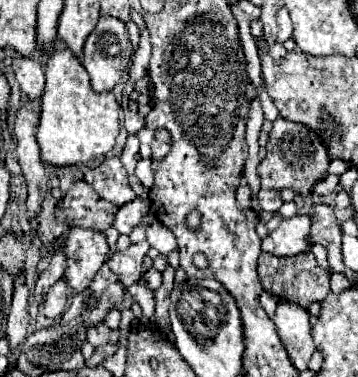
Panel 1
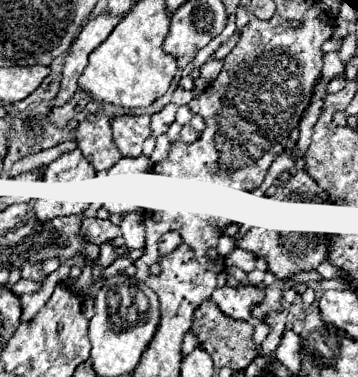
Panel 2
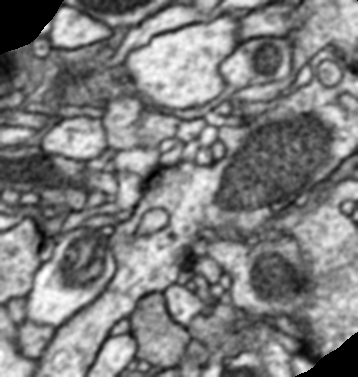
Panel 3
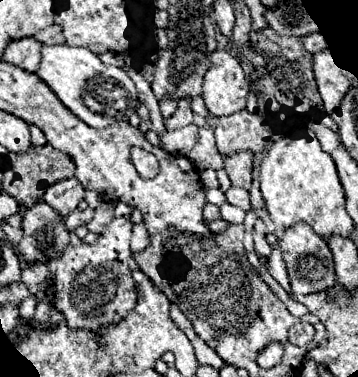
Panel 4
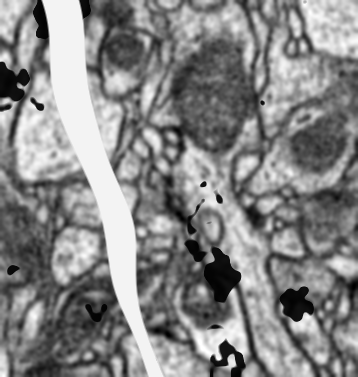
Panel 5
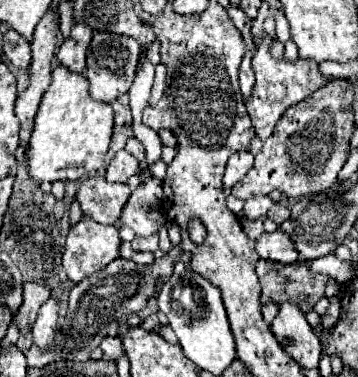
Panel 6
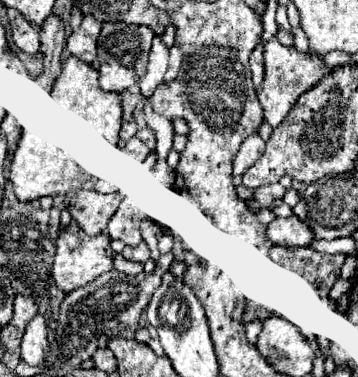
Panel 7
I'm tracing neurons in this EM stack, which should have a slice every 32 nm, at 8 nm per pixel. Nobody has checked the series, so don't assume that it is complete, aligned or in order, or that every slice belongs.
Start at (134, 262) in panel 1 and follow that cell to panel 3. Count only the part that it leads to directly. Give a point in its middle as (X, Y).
(101, 181)

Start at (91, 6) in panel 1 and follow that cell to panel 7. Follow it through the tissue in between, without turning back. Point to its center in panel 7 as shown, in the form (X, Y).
(83, 44)

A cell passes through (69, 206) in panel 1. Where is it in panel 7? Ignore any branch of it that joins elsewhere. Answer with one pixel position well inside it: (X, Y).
(92, 211)

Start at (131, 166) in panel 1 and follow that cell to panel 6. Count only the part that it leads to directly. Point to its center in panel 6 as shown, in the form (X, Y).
(134, 146)

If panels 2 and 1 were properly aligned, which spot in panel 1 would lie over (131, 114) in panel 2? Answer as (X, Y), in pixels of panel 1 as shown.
(103, 164)

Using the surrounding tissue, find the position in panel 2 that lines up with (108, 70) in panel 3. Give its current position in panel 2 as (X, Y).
(65, 102)

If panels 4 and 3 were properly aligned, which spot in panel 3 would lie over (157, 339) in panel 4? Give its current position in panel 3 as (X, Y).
(328, 218)

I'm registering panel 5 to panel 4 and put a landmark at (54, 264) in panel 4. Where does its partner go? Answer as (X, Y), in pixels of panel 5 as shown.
(332, 189)

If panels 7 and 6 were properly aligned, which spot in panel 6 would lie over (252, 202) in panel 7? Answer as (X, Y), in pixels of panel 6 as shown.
(241, 215)

